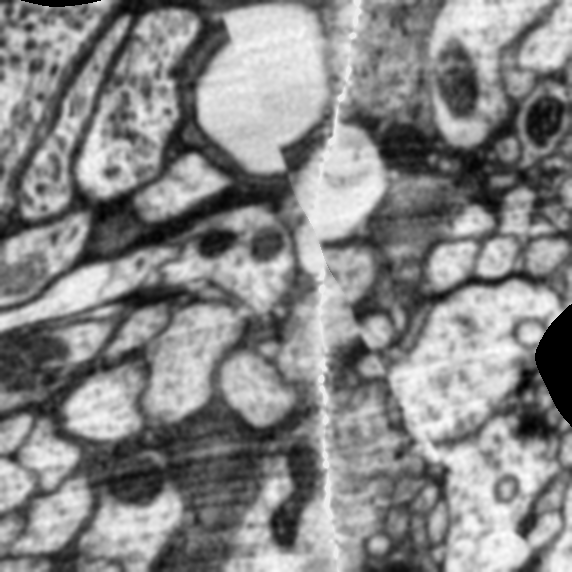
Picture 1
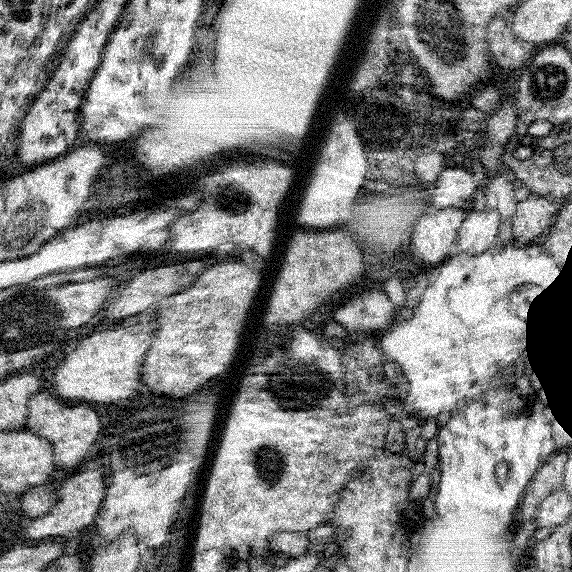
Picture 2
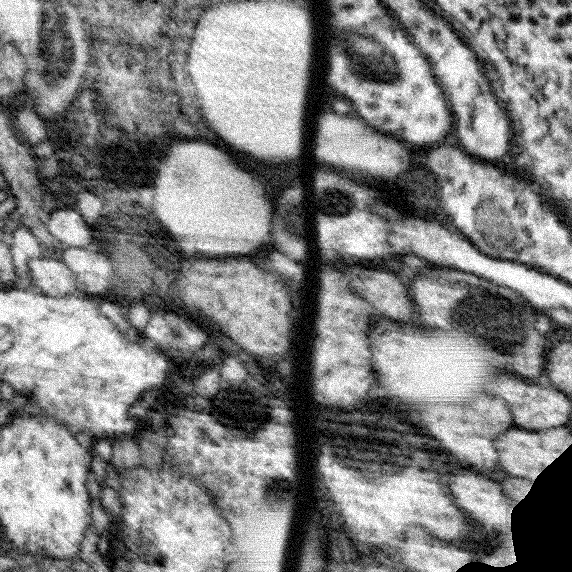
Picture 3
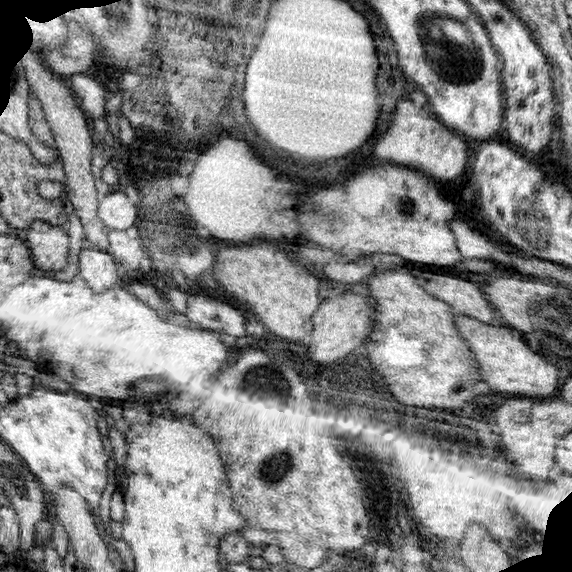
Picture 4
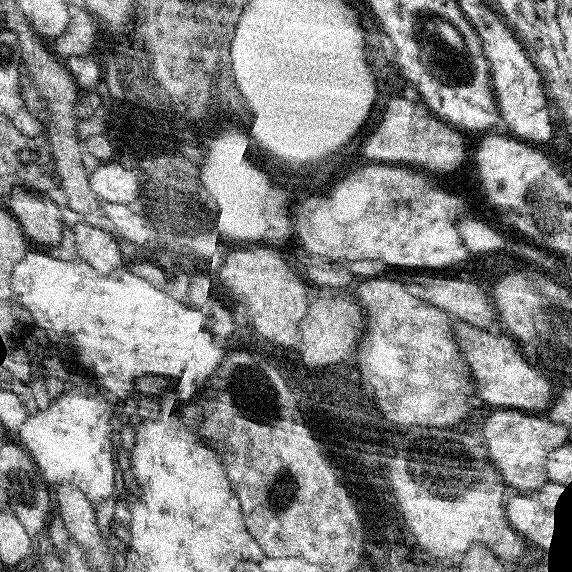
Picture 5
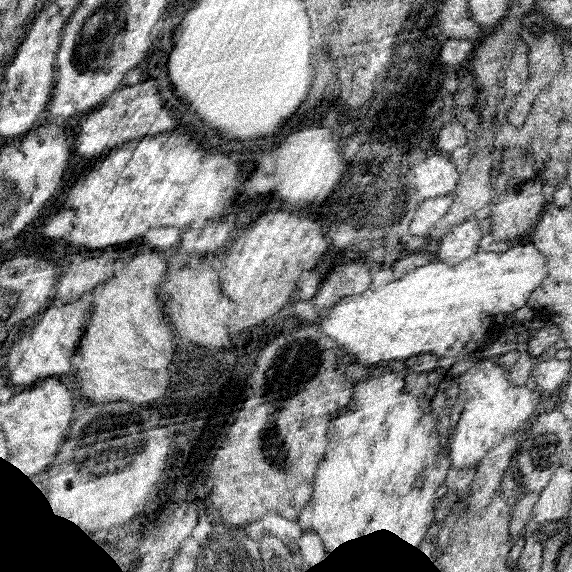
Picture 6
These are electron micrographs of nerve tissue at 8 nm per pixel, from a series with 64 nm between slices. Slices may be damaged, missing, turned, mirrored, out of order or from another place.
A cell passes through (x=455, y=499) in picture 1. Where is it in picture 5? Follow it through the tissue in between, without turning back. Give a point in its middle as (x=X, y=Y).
(x=72, y=442)

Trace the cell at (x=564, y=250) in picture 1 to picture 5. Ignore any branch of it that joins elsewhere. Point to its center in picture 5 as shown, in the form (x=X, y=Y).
(x=39, y=218)

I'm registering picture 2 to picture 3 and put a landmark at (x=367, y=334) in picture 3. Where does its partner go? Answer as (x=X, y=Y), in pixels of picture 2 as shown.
(x=147, y=331)

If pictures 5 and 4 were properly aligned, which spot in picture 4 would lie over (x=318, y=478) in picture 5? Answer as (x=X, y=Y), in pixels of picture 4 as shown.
(x=318, y=450)

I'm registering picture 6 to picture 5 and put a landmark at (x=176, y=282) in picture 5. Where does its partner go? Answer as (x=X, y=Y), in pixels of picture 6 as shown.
(x=386, y=272)

